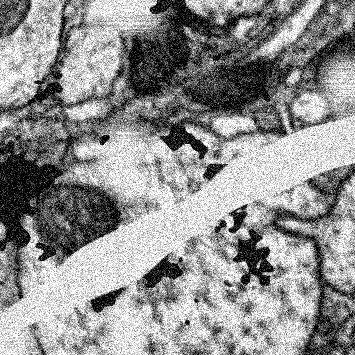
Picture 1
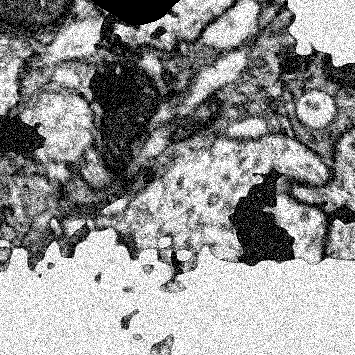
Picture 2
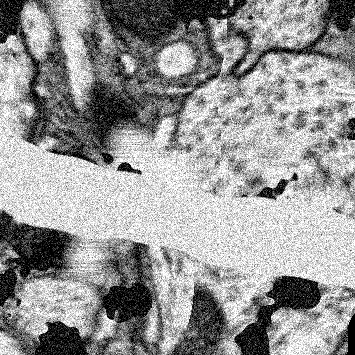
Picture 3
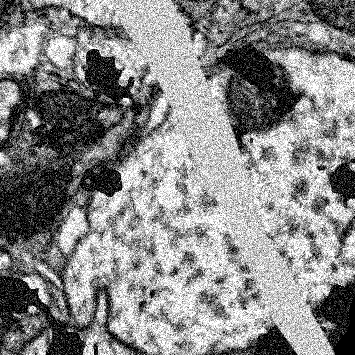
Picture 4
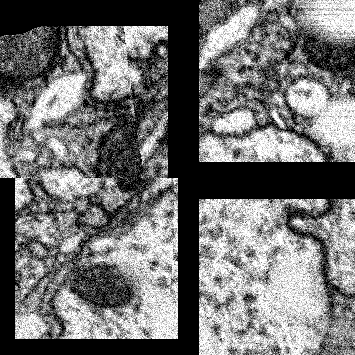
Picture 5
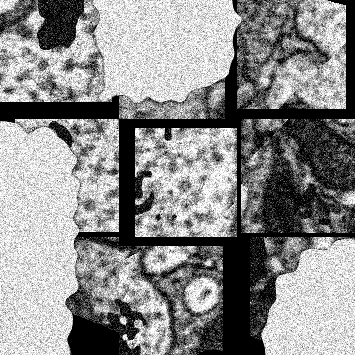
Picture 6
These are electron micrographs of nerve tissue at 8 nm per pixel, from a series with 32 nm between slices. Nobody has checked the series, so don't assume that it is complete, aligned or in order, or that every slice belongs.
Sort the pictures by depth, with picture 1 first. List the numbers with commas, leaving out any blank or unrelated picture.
1, 4, 3, 6, 2, 5

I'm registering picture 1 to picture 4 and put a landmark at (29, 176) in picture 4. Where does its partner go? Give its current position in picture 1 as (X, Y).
(214, 75)

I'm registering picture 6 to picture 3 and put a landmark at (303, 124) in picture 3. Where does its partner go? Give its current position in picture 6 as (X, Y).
(98, 155)

